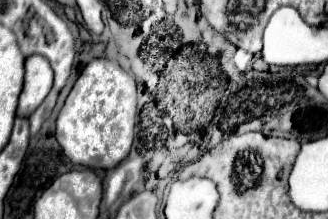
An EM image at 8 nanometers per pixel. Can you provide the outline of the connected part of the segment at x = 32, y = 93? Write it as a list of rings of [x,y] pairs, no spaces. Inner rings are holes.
[[[31,55],[25,61],[25,85],[19,97],[17,115],[29,117],[47,97],[53,85],[53,69],[43,55]]]

